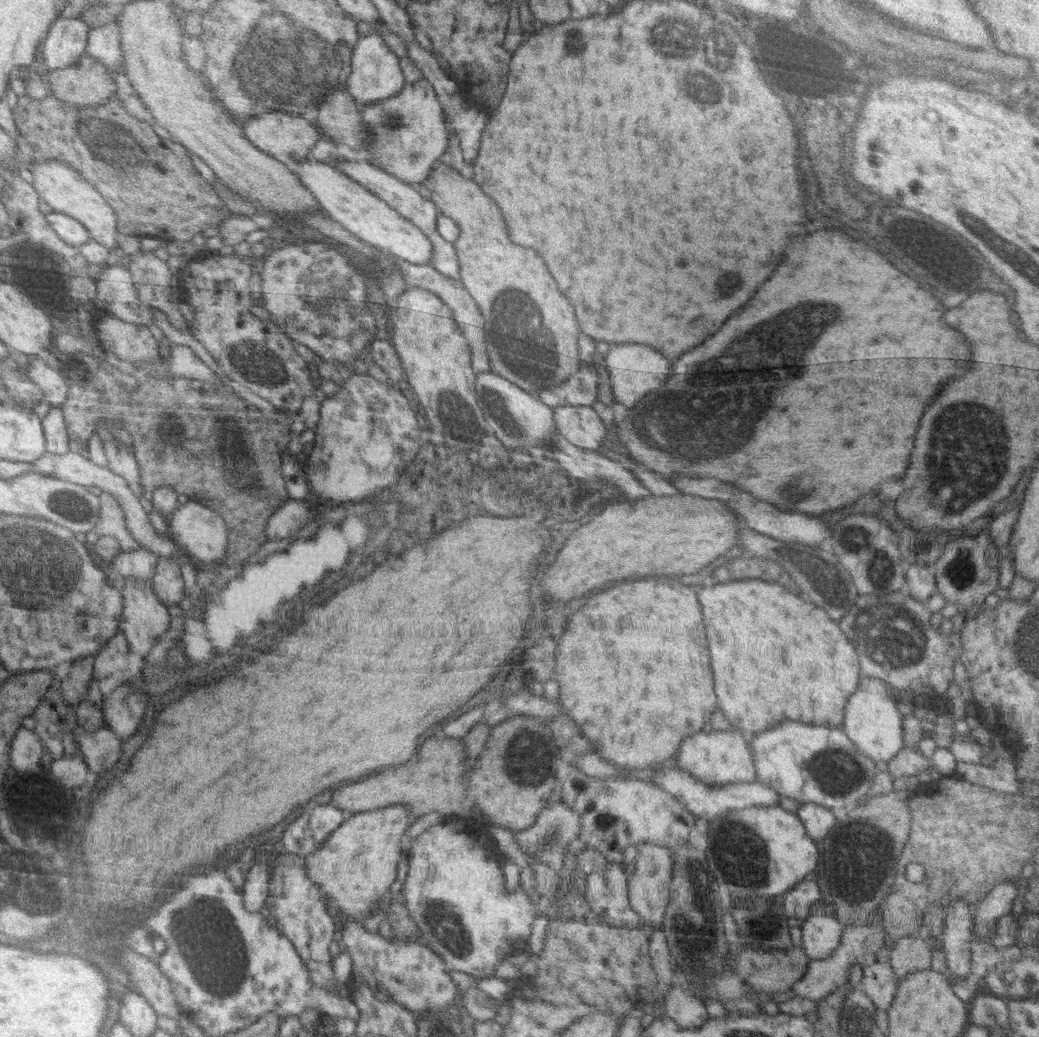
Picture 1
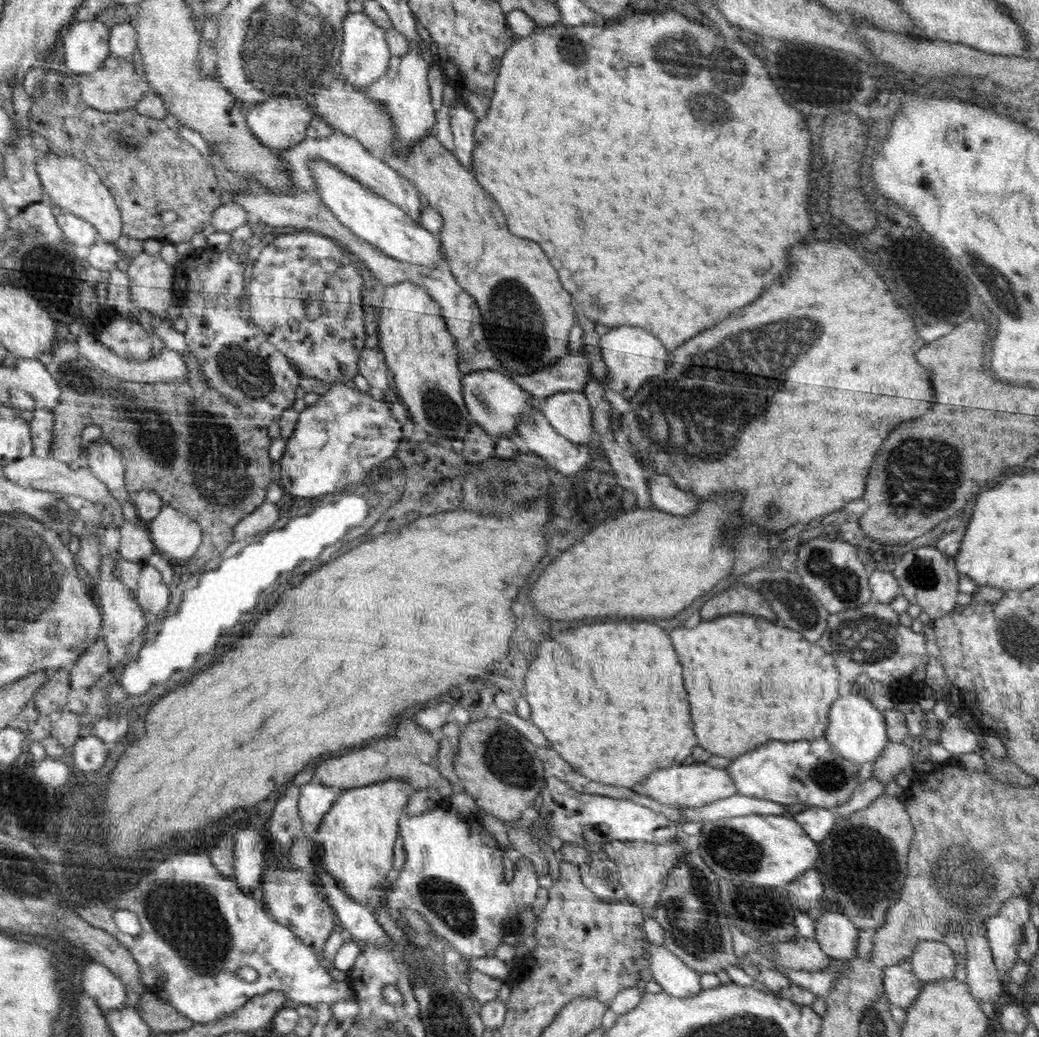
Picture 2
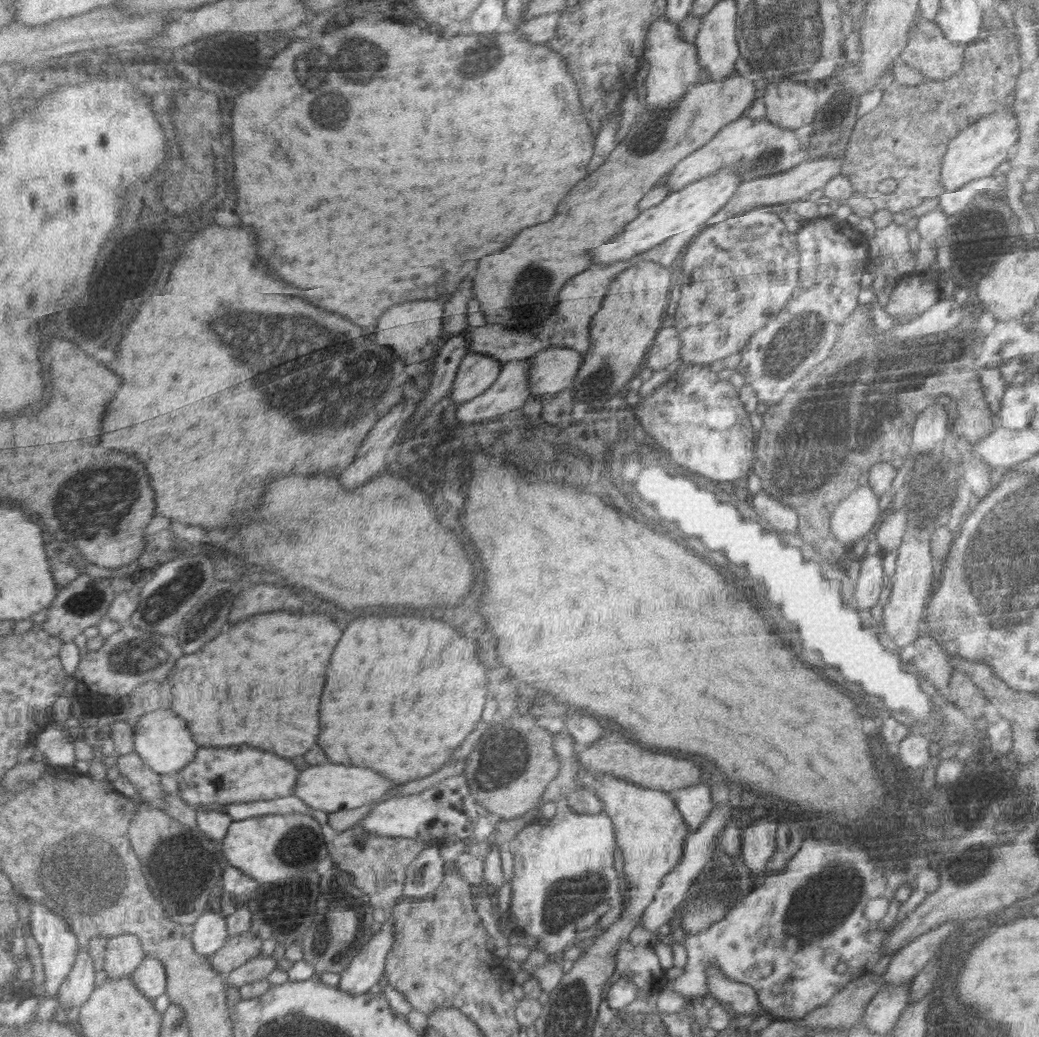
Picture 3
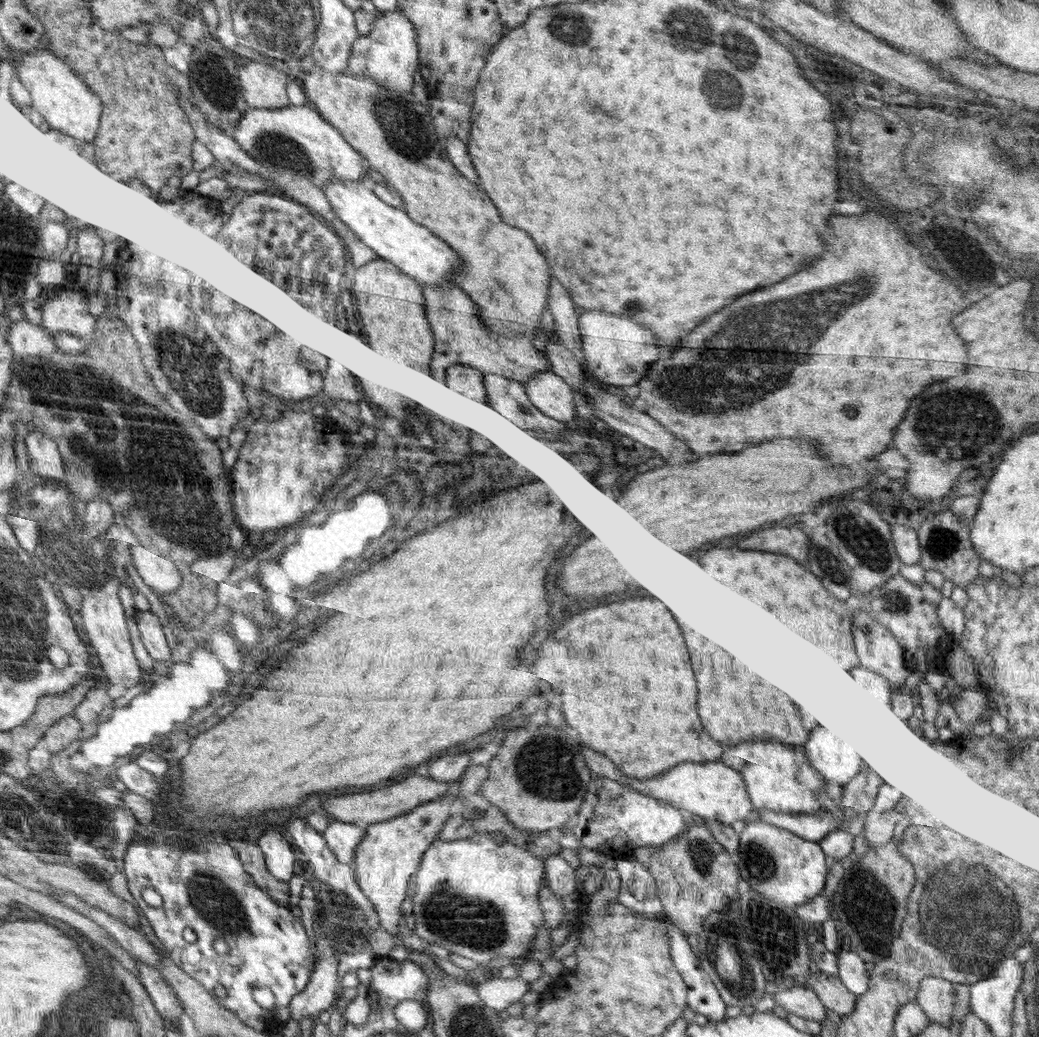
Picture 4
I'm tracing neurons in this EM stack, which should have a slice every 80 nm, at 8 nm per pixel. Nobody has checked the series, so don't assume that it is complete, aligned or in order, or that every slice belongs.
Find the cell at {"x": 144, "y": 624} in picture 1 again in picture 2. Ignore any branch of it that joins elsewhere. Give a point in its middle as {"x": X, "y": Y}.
{"x": 122, "y": 623}

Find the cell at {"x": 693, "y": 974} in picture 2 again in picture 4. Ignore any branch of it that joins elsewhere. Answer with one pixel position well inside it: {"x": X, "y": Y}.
{"x": 703, "y": 997}

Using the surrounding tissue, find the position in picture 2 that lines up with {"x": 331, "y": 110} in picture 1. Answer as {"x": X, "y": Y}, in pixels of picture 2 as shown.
{"x": 327, "y": 88}

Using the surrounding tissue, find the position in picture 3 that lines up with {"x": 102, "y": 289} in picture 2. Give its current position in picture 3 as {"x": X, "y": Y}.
{"x": 934, "y": 254}

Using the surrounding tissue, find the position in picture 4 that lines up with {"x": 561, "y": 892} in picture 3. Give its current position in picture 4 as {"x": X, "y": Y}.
{"x": 481, "y": 915}

